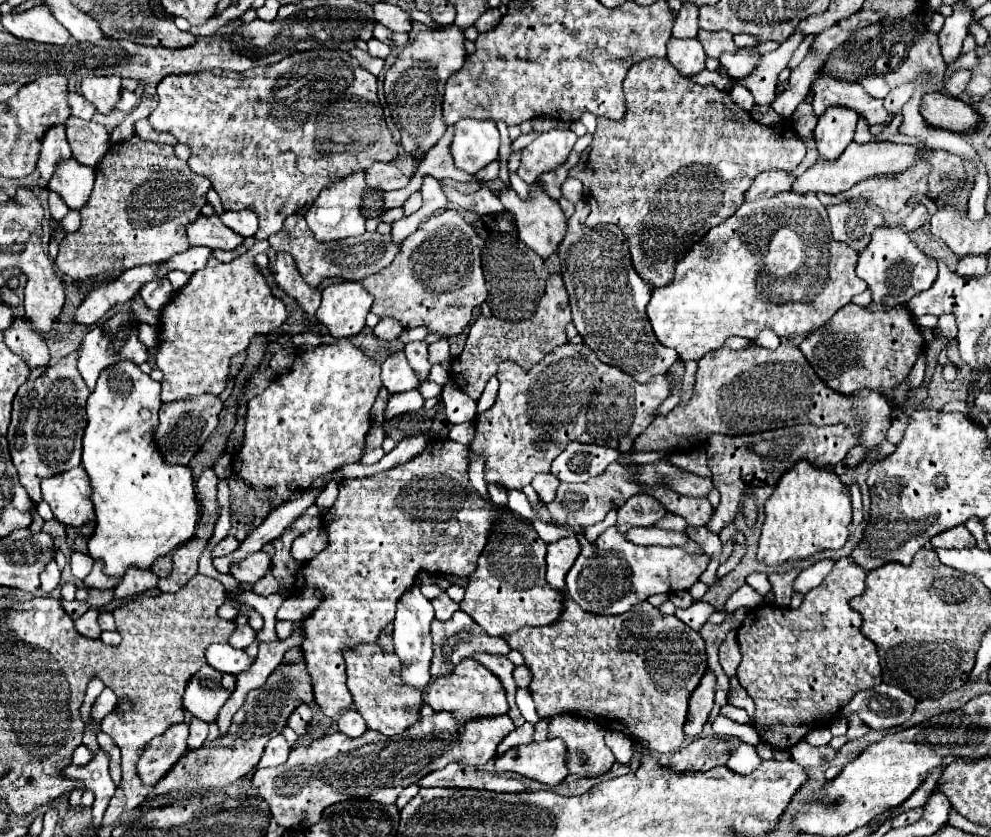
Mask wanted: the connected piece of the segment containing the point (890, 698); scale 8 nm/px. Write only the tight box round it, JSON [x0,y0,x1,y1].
[842,684,918,730]

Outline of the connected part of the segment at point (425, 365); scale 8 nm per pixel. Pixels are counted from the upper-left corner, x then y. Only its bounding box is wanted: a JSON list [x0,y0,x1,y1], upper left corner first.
[404,342,432,382]

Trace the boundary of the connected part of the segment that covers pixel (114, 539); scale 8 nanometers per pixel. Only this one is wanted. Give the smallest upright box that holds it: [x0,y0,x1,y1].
[82,362,200,578]

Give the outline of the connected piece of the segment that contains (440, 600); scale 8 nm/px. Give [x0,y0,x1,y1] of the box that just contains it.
[432,592,458,620]

